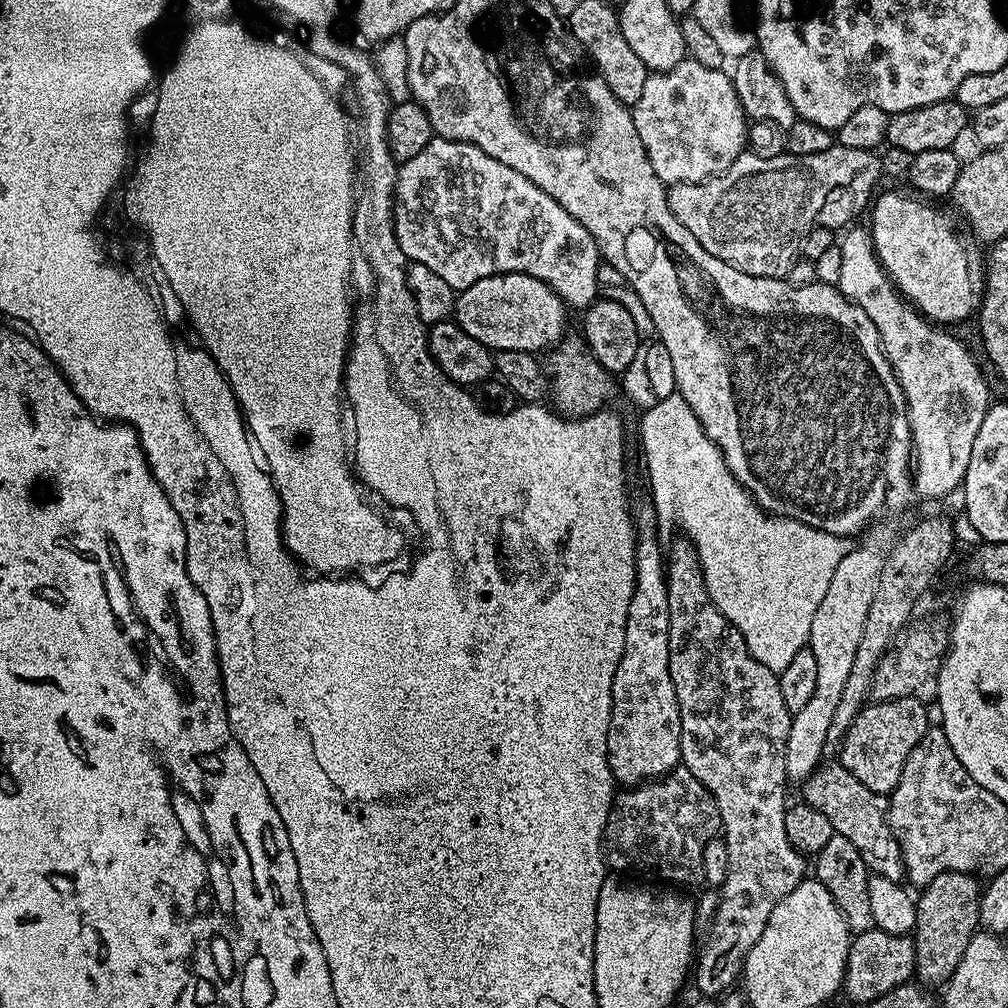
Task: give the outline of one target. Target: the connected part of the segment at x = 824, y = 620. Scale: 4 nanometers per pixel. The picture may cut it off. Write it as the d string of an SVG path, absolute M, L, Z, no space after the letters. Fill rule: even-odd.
M876 522L859 537L860 545L849 547L848 553L838 562L838 570L834 570L834 578L830 578L830 587L826 589L826 598L818 605L818 614L814 614L814 622L810 622L810 638L807 647L812 649L816 663L816 681L814 694L810 694L810 702L802 706L792 717L790 734L786 738L786 754L784 755L784 774L789 781L803 782L816 770L824 756L826 733L830 730L830 722L834 722L834 709L842 698L842 689L846 686L846 678L850 675L850 666L854 666L854 654L858 654L858 642L862 642L862 626L866 626L866 614L870 614L870 598L874 598L874 586L878 586L878 574L882 574L882 566L890 554L894 543L894 535L886 525Z

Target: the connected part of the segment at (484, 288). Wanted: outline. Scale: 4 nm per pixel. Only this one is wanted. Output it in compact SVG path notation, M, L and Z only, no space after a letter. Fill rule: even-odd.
M525 272L494 274L490 278L482 278L482 282L474 282L474 286L463 289L457 295L454 309L454 319L458 327L466 330L470 338L478 338L478 342L482 342L487 348L496 352L516 350L533 354L540 354L540 351L543 353L564 339L566 335L564 323L568 320L567 314L569 315L564 299L546 282Z

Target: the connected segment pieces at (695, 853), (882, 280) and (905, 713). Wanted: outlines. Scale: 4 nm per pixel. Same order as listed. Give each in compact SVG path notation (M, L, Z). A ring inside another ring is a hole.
M677 766L659 780L621 792L612 801L604 827L602 851L607 867L616 874L635 874L668 886L699 885L704 878L702 850L721 831L718 806L710 790L690 770Z
M867 227L847 229L844 237L839 237L838 247L842 254L842 278L839 282L840 293L853 300L874 322L880 335L880 344L892 363L896 381L904 391L904 401L908 403L908 425L912 427L912 450L914 453L914 488L924 496L944 496L961 487L964 483L966 466L970 466L970 449L982 418L986 418L990 407L990 389L984 378L981 365L976 365L977 357L969 352L951 331L941 330L935 323L921 316L892 283L887 272L876 257L872 246L872 233Z
M898 698L869 703L850 726L843 744L840 746L838 763L866 790L890 794L902 778L902 766L910 758L910 750L926 735L930 727L925 701L914 698Z

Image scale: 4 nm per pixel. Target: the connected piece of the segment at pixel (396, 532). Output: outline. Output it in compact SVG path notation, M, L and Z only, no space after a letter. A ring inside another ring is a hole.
M380 492L378 498L370 498L370 505L375 512L380 513L382 518L382 528L386 530L389 537L396 536L396 552L386 551L380 555L379 559L371 560L370 562L360 564L347 564L347 566L327 566L324 568L316 568L313 564L305 561L304 556L299 555L296 548L288 539L288 507L286 501L283 500L282 494L276 496L277 505L277 540L280 542L281 551L285 556L288 556L289 563L296 569L297 580L301 586L316 583L330 584L360 584L367 591L381 592L384 586L392 580L392 578L400 578L400 576L410 576L416 568L416 564L420 562L422 556L426 556L428 550L428 542L430 538L426 536L424 527L420 524L420 520L416 519L415 512L407 505L397 504L393 500L389 500Z

